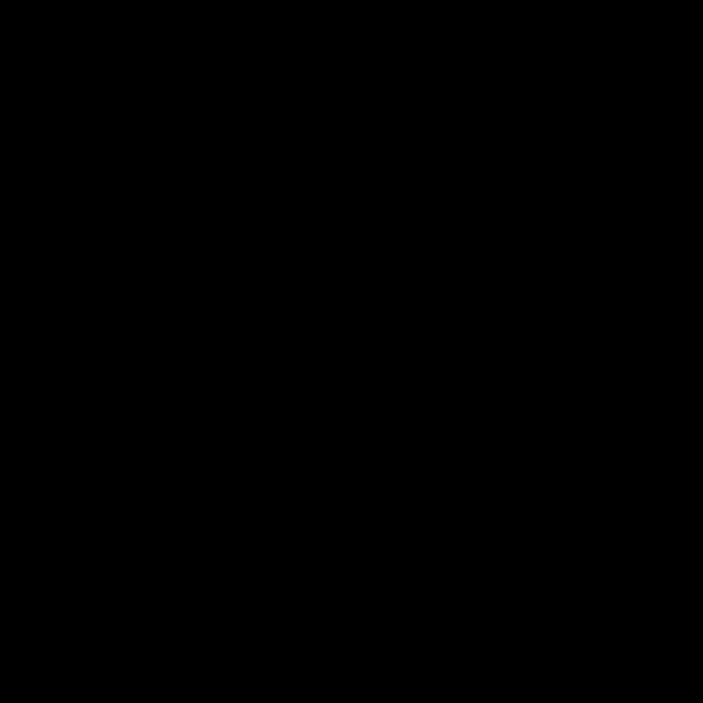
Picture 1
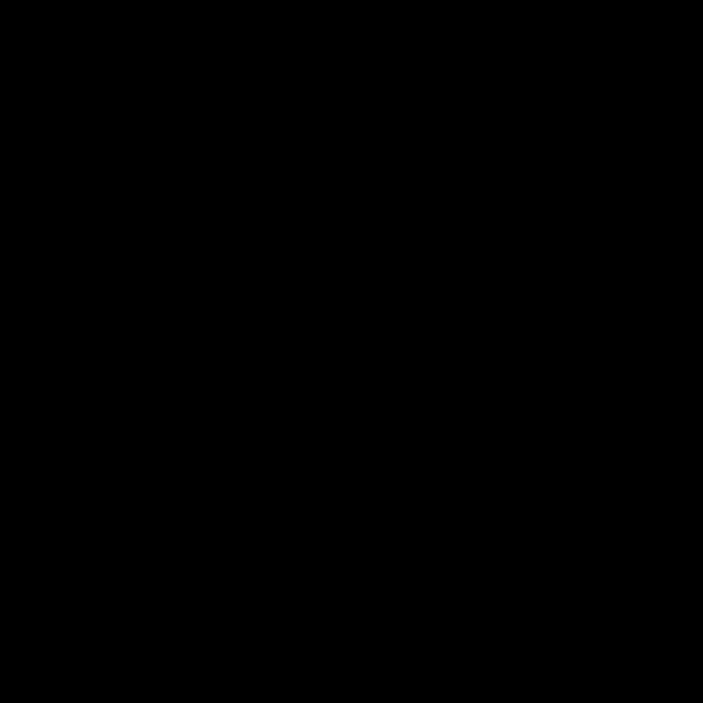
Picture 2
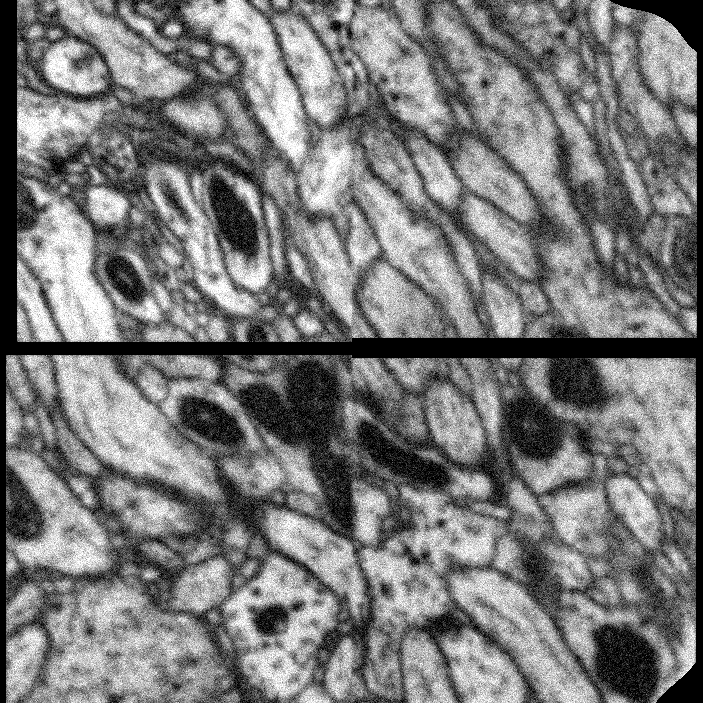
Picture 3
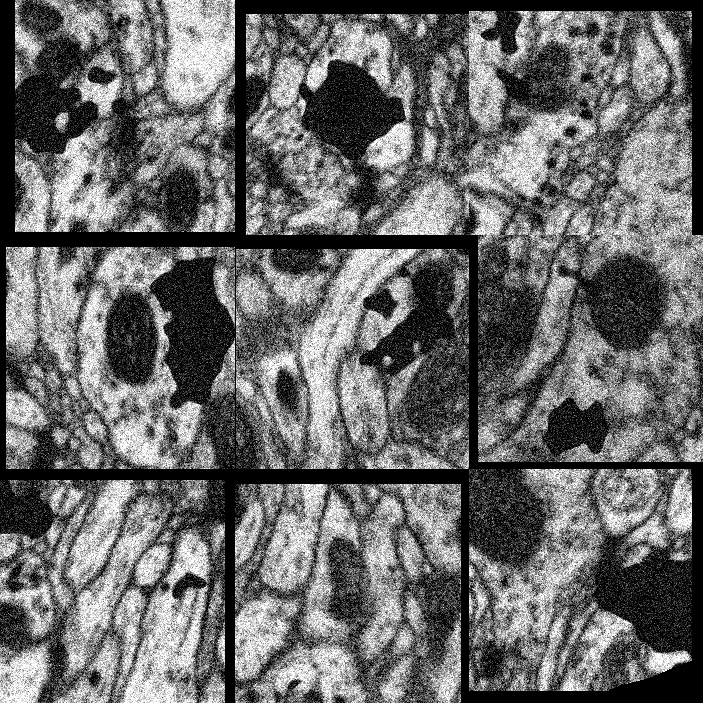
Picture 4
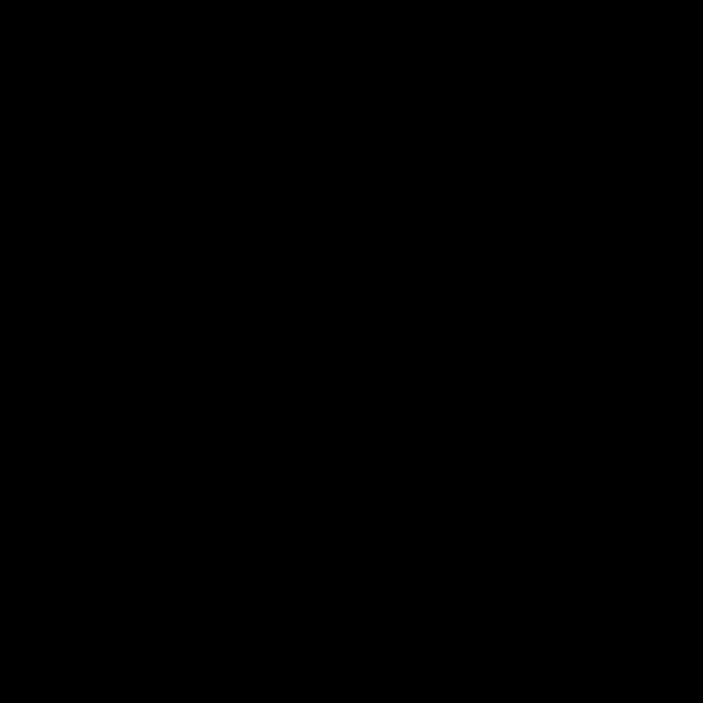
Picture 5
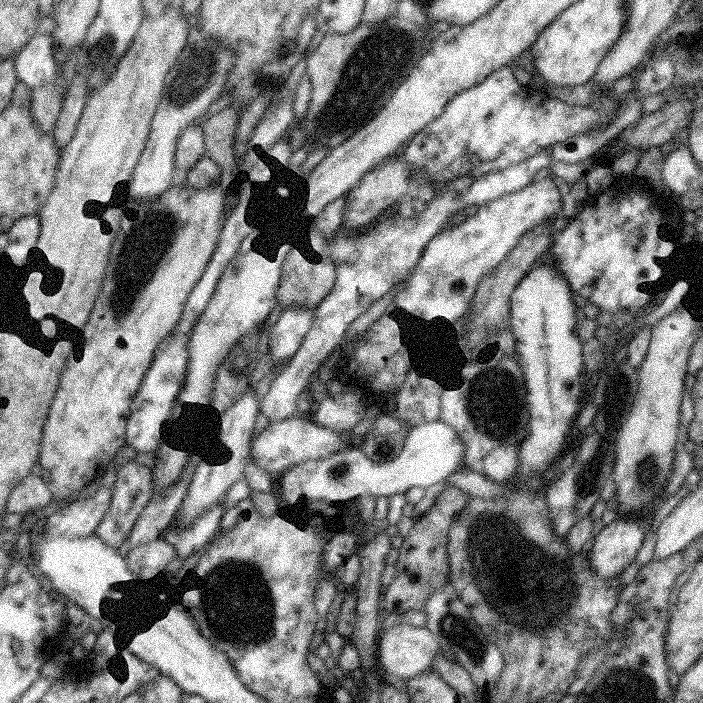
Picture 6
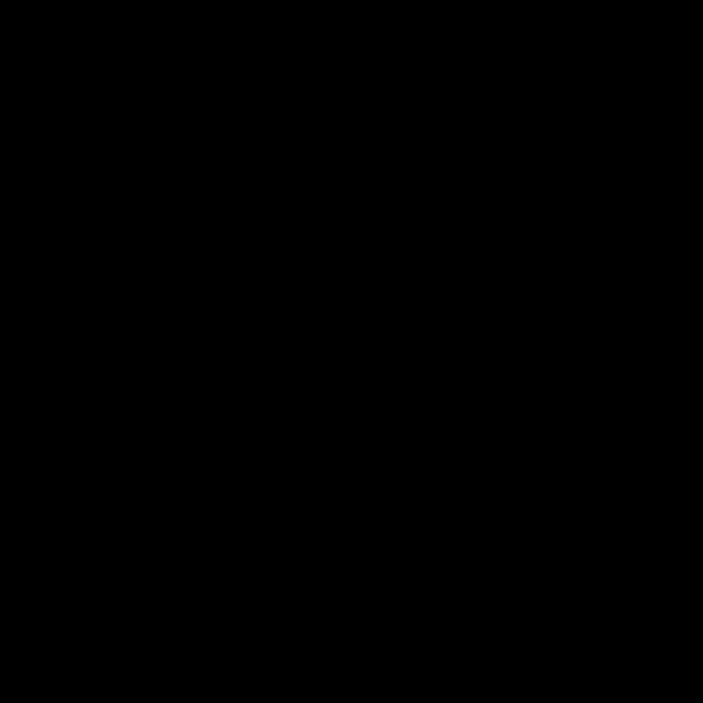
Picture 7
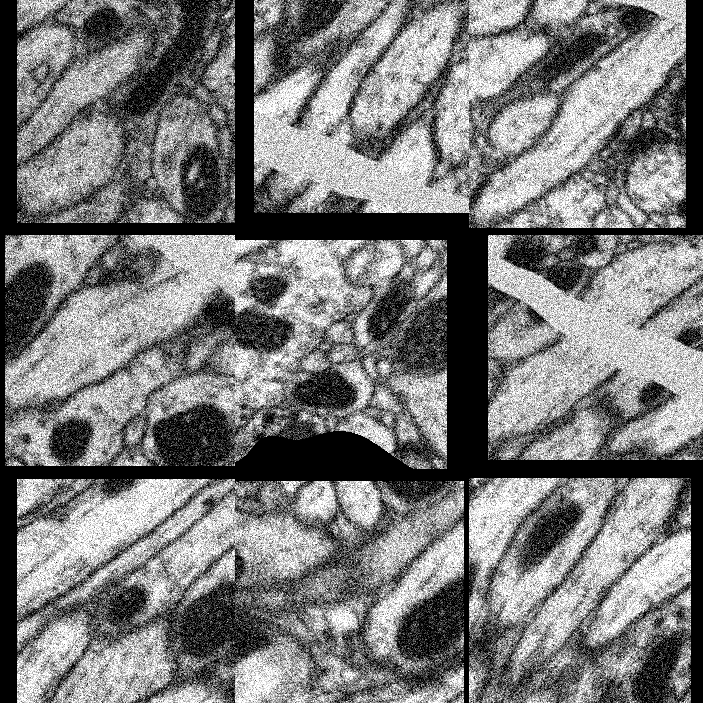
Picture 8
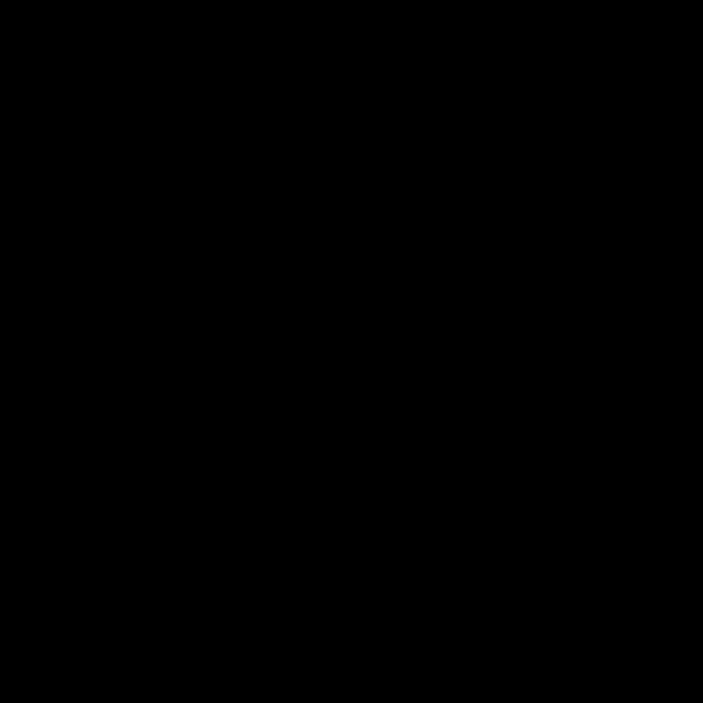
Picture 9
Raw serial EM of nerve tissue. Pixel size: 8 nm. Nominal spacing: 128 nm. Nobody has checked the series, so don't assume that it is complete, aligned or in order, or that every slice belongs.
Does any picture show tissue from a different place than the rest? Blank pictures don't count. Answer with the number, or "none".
8

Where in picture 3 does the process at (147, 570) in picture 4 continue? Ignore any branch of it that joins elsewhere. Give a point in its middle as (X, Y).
(342, 667)

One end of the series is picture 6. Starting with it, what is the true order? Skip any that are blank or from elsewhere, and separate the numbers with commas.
6, 3, 4

